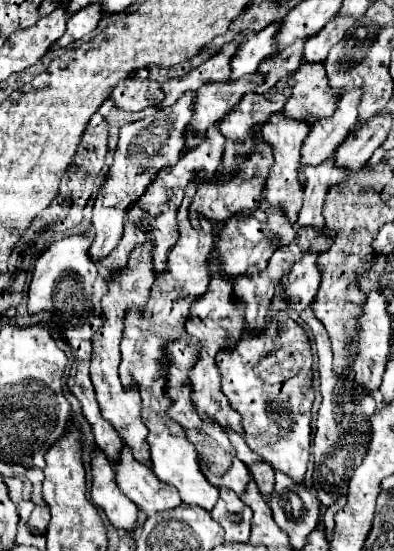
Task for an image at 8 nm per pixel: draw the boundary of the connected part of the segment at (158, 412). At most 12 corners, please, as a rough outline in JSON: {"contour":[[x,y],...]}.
{"contour":[[179,211],[169,271],[125,317],[119,377],[141,395],[151,471],[185,505],[219,489],[167,415],[165,345],[209,285],[213,227]]}

